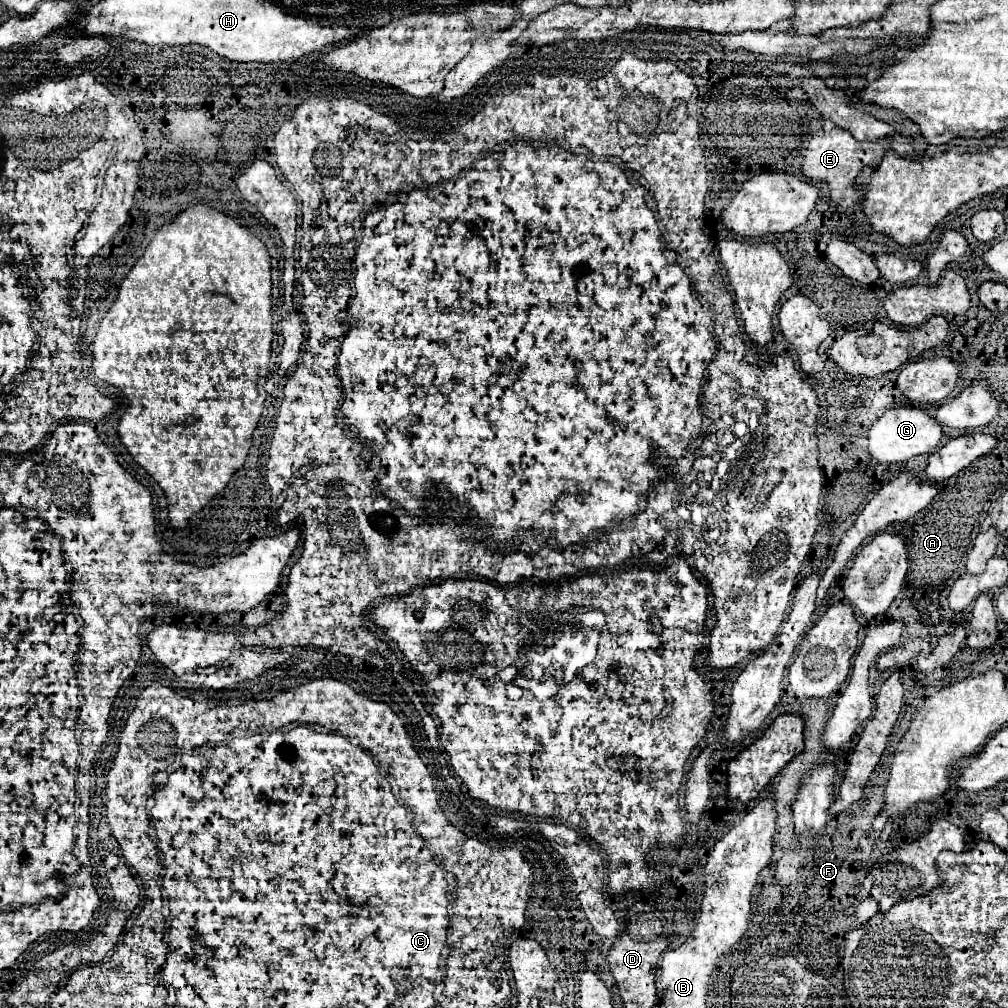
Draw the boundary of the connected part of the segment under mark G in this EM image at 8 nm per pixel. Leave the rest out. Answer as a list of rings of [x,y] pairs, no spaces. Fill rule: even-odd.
[[[912,406],[892,408],[892,410],[886,410],[878,418],[878,422],[872,426],[870,438],[868,438],[868,452],[870,452],[872,460],[880,462],[880,464],[906,462],[912,456],[928,454],[930,450],[934,450],[940,444],[942,436],[944,436],[942,426],[928,412],[924,412],[920,408],[912,408]]]

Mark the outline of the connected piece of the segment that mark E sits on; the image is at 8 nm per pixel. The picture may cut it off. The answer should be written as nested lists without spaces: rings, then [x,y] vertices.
[[[830,126],[824,130],[818,130],[806,152],[804,152],[804,162],[800,166],[800,172],[804,176],[808,176],[814,182],[826,182],[828,184],[828,198],[832,202],[836,202],[838,206],[852,206],[860,200],[862,192],[854,190],[854,180],[856,176],[862,172],[862,168],[866,166],[874,166],[878,164],[878,160],[884,156],[884,152],[888,152],[888,142],[880,140],[880,142],[856,142],[852,138],[852,134],[848,134],[846,130],[840,130],[838,126]]]

